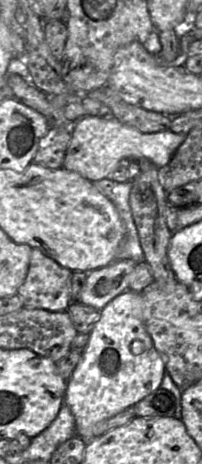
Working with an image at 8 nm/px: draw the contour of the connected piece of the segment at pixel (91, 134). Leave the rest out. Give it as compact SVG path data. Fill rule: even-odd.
M86 115L74 122L62 167L80 174L91 182L106 178L125 157L146 157L156 167L161 168L170 162L186 136L171 130L143 133L121 123L115 117Z

